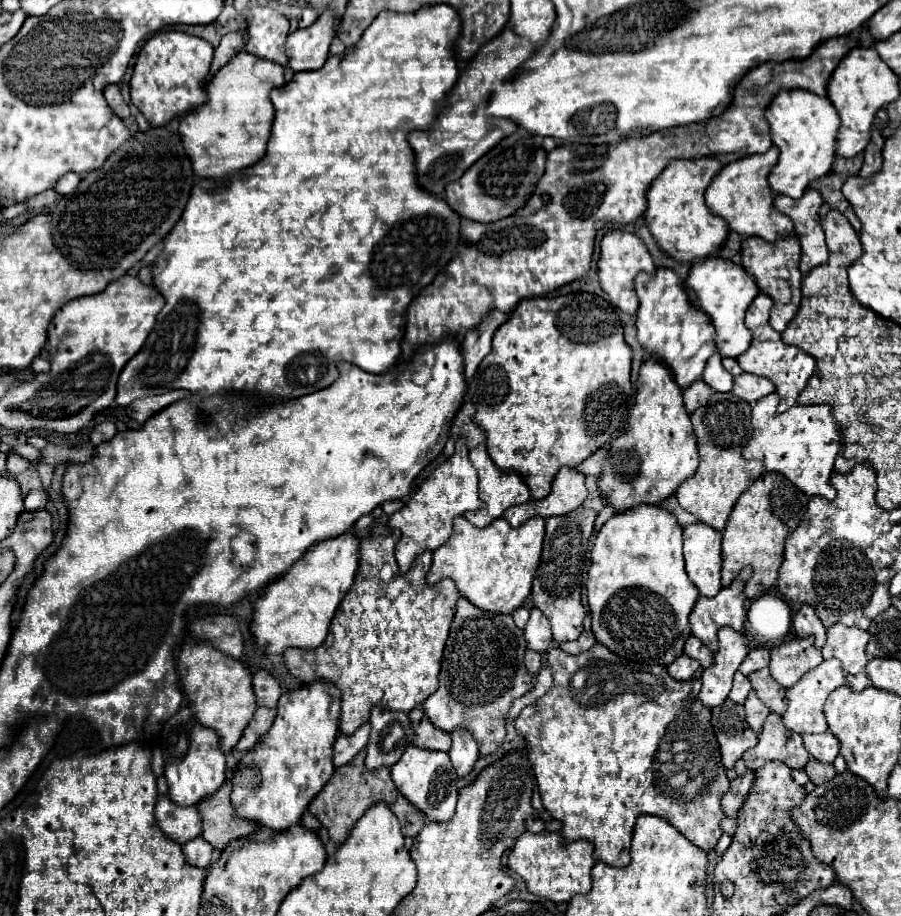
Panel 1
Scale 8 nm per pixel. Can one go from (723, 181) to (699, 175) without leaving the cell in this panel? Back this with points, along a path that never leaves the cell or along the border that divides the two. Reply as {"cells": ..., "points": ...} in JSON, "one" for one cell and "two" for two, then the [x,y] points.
{"cells":"two","points":[[726,164],[714,176],[712,183],[706,190],[705,201],[712,212],[724,218],[730,230]]}

